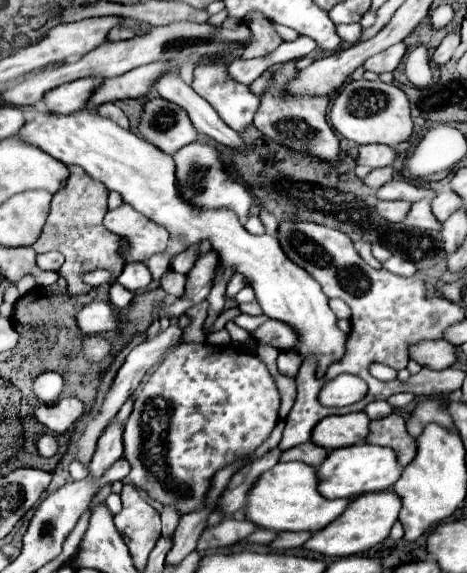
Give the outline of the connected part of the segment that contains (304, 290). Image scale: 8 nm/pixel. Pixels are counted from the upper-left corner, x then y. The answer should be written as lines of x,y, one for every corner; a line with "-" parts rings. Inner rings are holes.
78,110
72,112
68,116
56,116
50,112
38,112
34,116
34,120
26,122
22,126
22,130
18,132
18,136
22,136
22,140
42,148
44,152
48,152
50,156
54,156
56,160
64,162
64,164
76,164
80,168
84,168
94,180
102,182
108,190
116,190
124,202
132,204
138,212
142,212
144,216
148,216
150,220
166,226
166,230
170,232
170,242
168,242
168,250
164,254
156,254
148,260
148,270
152,274
154,280
160,280
164,272
170,270
170,258
182,250
186,250
188,246
202,242
202,240
210,240
212,248
220,254
220,262
228,264
228,266
236,266
240,274
244,274
248,278
248,282
252,284
256,298
264,310
264,314
268,318
274,318
278,322
286,322
290,324
290,328
294,328
298,332
298,344
294,346
294,350
300,354
302,360
314,356
316,360
316,378
320,378
330,364
338,362
344,352
346,352
346,334
338,328
338,318
334,316
334,312
328,306
328,298
326,294
320,290
320,284
298,264
294,264
284,250
280,248
280,242
274,236
252,236
248,234
248,230
238,222
238,216
230,210
198,210
194,206
190,206
188,202
184,202
180,198
178,186
176,186
176,176
174,176
174,160
172,156
160,152
156,146
148,144
146,140
138,138
136,134
132,134
130,130
118,128
118,124
114,124
110,118
100,116
98,110

